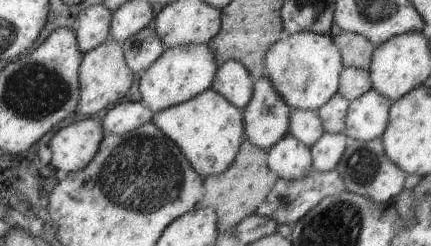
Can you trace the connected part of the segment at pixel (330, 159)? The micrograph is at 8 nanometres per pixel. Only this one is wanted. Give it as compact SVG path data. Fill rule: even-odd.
M323 131L319 139L309 147L313 169L324 172L335 168L345 149L347 138L343 132L332 134Z

